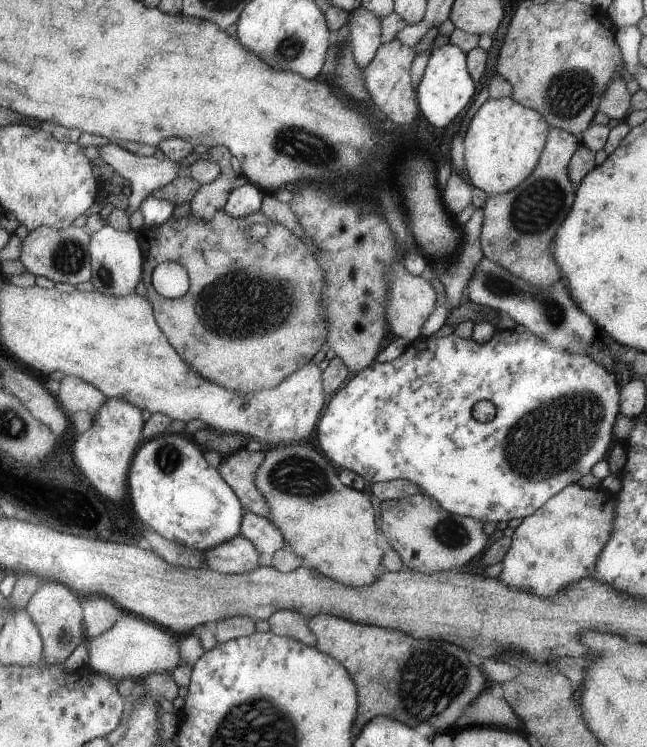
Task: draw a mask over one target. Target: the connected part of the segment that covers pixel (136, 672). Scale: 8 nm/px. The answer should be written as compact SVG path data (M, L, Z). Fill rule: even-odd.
M125 614L110 630L86 641L89 646L89 666L118 680L170 673L185 663L178 640L168 631L147 619Z

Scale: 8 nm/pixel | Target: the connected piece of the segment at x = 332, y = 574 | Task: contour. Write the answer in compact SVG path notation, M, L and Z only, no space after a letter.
M286 444L273 446L266 453L266 459L255 477L256 487L267 498L271 506L269 520L282 532L286 548L301 558L307 558L312 568L341 585L368 587L375 584L382 573L382 550L376 542L376 516L368 494L347 488L338 480L338 474L326 458L312 446Z

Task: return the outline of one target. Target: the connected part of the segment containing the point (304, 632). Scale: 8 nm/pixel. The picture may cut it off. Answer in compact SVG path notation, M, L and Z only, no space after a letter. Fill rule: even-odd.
M281 609L271 617L269 631L280 637L291 637L293 640L302 642L305 646L314 647L316 638L308 629L309 618L295 611Z

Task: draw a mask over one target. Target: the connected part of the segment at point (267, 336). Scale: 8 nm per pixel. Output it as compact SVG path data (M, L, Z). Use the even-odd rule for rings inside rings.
M220 210L210 221L200 221L199 218L192 218L192 216L184 217L176 221L170 218L161 226L156 226L156 228L144 229L142 226L142 228L138 230L138 240L142 243L145 258L144 276L142 276L142 281L148 291L146 292L145 298L154 306L156 324L163 330L167 336L167 340L171 342L171 345L175 346L180 357L207 380L214 381L215 384L224 386L226 389L231 389L238 393L252 393L264 389L272 389L273 387L279 386L289 375L294 374L294 372L298 371L301 367L310 363L312 358L314 358L314 354L322 348L322 344L324 344L324 340L326 340L326 336L329 334L329 320L323 308L323 295L327 288L326 273L319 264L316 254L308 249L300 238L296 237L286 226L274 221L269 221L261 211L257 211L243 218L235 218L230 217L227 213L224 213L223 210ZM257 223L269 226L268 234L266 234L264 238L260 238L260 240L254 239L250 235L250 228ZM164 261L180 264L188 274L189 290L180 299L166 299L158 295L158 292L153 288L151 275L156 269L156 266Z

